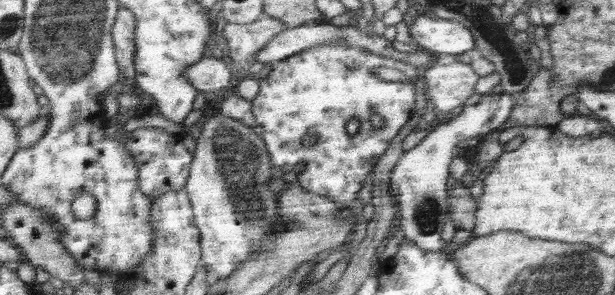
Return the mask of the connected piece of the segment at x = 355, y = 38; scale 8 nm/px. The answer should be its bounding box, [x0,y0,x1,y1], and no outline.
[256,21,438,70]

